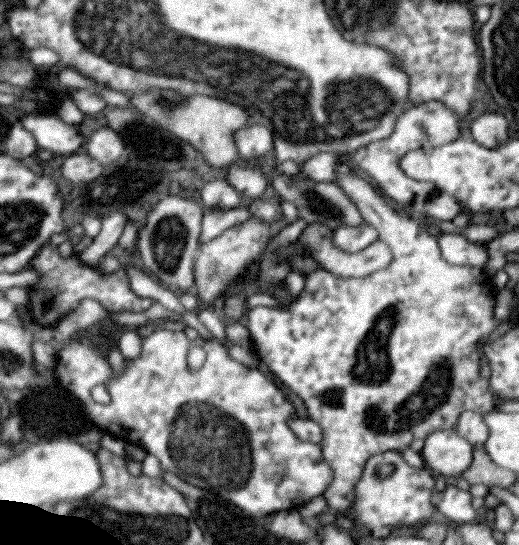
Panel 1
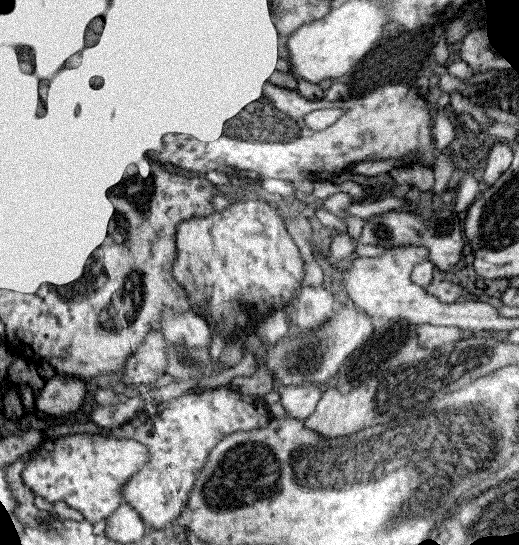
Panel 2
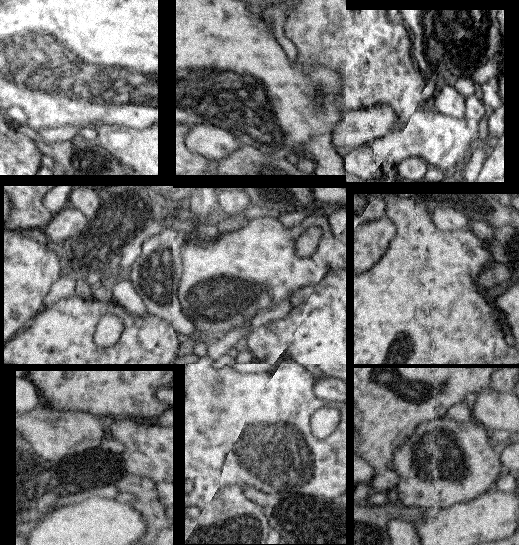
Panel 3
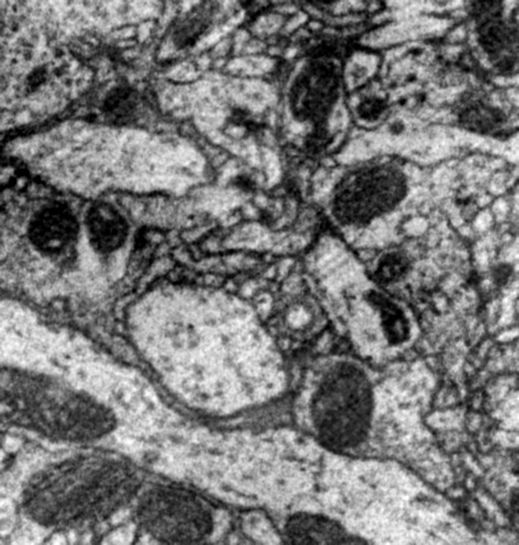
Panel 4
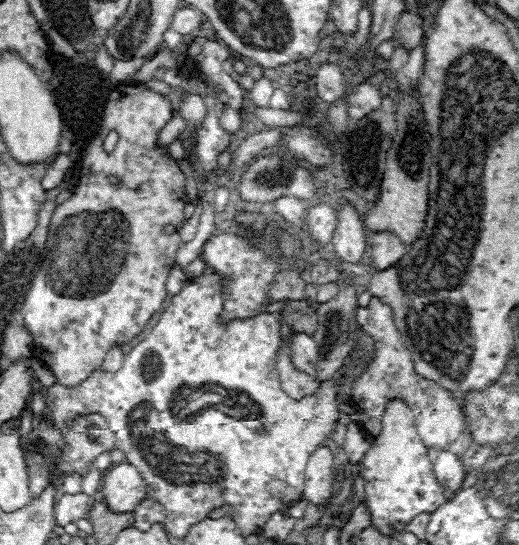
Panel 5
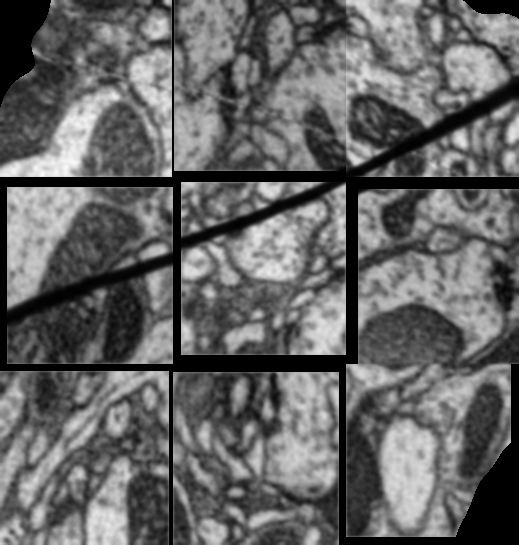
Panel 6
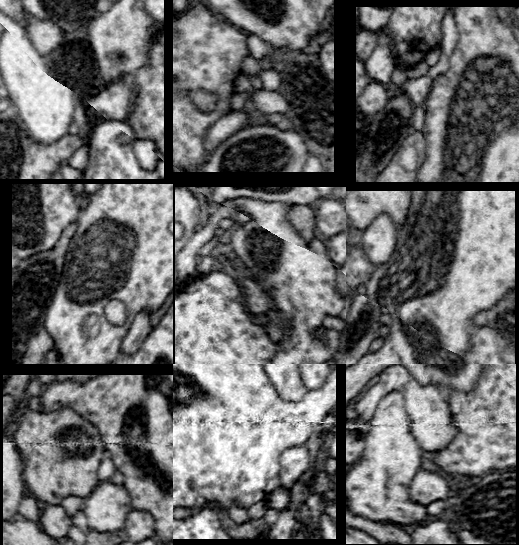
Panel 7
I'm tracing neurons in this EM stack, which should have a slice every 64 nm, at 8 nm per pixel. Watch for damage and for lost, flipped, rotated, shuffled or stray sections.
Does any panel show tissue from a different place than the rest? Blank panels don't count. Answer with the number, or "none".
4

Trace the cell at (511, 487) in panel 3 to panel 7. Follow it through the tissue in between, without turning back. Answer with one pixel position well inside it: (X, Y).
(29, 509)

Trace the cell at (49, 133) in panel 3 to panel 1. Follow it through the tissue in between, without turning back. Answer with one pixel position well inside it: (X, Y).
(88, 102)

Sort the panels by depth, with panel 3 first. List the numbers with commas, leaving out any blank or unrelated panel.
3, 7, 1, 5, 6, 2

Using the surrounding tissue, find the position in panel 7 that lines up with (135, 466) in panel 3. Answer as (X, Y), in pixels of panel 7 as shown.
(102, 131)

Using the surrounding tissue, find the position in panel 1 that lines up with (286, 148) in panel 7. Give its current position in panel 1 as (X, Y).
(161, 216)

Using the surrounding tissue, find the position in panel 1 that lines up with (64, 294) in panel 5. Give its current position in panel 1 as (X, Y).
(245, 469)

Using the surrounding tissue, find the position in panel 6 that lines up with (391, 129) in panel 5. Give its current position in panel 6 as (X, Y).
(87, 352)

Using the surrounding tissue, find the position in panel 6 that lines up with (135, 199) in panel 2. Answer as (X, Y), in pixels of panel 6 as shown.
(389, 205)

